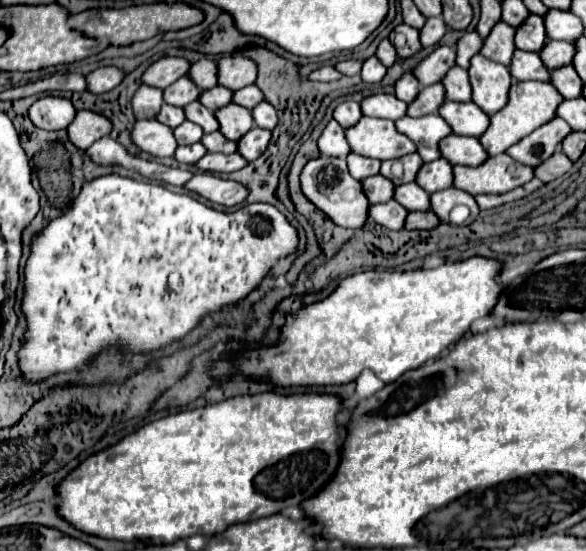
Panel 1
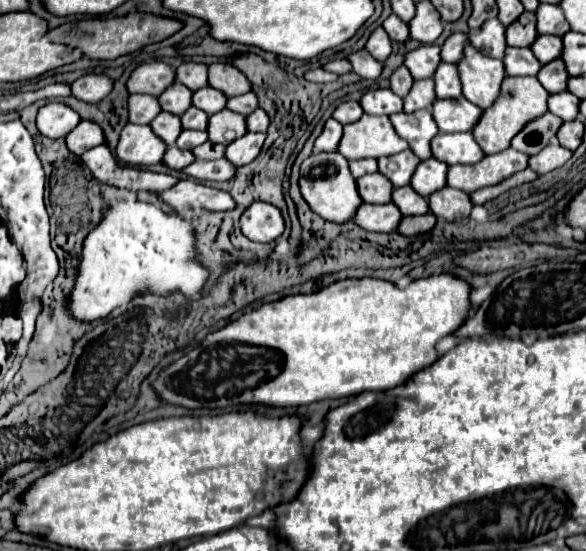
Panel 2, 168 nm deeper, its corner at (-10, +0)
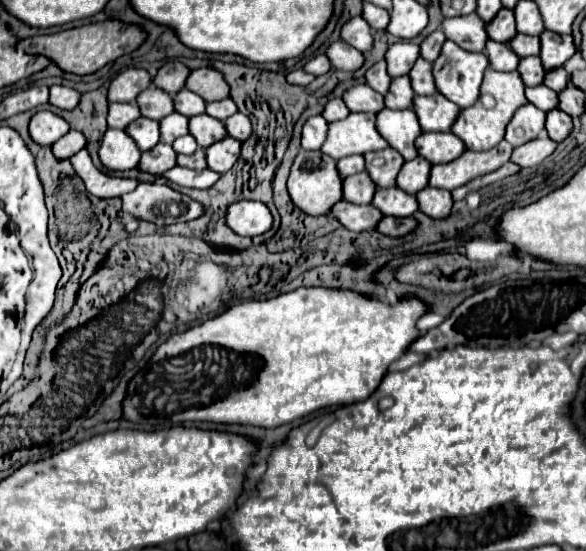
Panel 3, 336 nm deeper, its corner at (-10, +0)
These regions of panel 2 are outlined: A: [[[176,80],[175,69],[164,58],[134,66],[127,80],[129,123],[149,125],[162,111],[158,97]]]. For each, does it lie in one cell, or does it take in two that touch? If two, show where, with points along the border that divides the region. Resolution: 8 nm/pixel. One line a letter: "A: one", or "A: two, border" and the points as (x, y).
A: two, border (130, 95), (132, 93), (150, 93), (157, 97)

